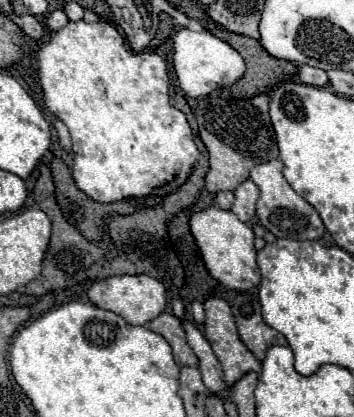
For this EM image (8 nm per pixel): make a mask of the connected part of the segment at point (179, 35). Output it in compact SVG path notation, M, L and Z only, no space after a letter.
M182 28L174 34L172 66L174 66L182 92L192 98L206 96L216 88L234 84L238 78L242 78L244 68L246 68L242 56L230 44L218 40L210 32L192 32L188 28Z

